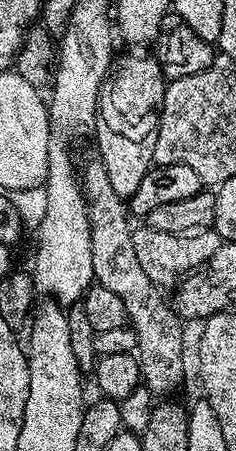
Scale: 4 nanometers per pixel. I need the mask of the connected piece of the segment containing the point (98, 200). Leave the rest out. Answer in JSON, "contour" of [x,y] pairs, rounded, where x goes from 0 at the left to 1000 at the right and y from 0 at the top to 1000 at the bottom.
{"contour":[[[415,348],[390,350],[369,373],[347,373],[343,404],[377,472],[403,627],[513,659],[530,676],[538,714],[581,738],[581,794],[602,847],[648,878],[720,878],[708,874],[750,865],[775,840],[780,718],[712,656],[703,663],[691,656],[703,652],[597,599],[581,561],[564,554],[564,494],[551,494],[542,452],[479,421],[462,384],[445,384],[436,359]]]}

